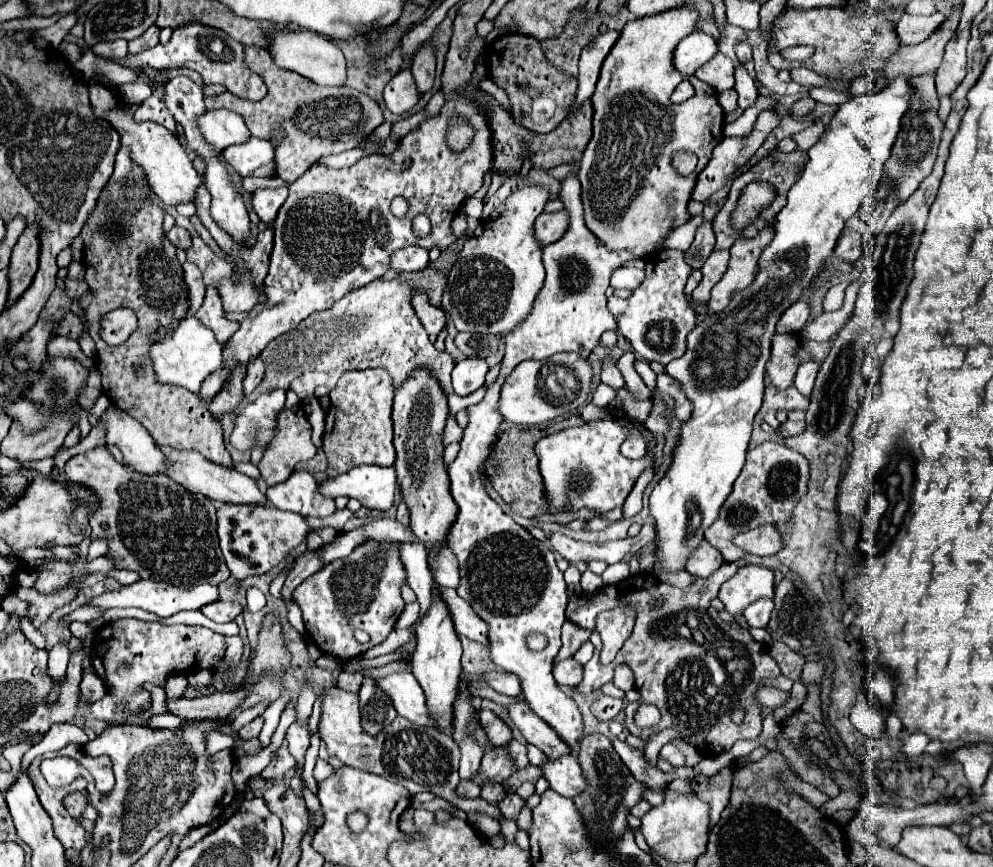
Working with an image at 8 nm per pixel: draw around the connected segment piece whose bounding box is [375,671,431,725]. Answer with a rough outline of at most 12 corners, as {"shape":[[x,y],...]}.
{"shape":[[411,671],[375,679],[397,713],[431,725],[425,695]]}

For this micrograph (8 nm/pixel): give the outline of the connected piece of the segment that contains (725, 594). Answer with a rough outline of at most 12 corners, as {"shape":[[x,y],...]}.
{"shape":[[745,565],[719,589],[731,615],[773,599],[771,569]]}

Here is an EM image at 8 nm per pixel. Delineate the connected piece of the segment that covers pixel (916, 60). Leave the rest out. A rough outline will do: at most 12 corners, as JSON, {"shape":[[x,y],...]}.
{"shape":[[961,9],[919,45],[901,45],[883,71],[935,73]]}

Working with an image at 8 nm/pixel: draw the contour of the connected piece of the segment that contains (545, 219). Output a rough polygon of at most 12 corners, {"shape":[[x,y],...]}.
{"shape":[[565,211],[541,213],[533,229],[539,245],[557,241],[565,233]]}

